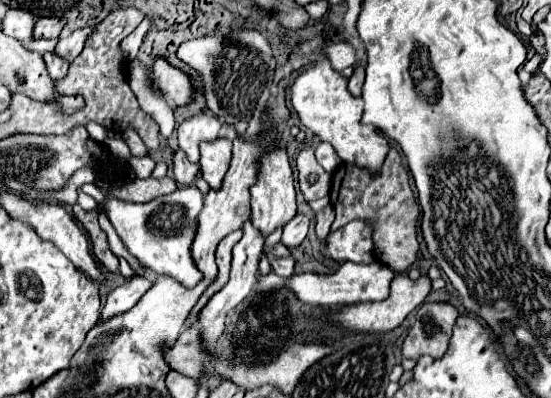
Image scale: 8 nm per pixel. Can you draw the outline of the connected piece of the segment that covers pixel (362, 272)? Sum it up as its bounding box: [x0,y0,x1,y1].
[256,263,396,305]

